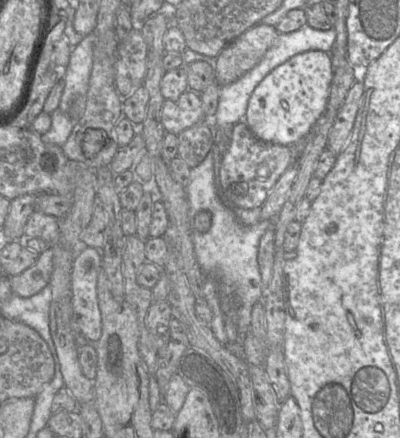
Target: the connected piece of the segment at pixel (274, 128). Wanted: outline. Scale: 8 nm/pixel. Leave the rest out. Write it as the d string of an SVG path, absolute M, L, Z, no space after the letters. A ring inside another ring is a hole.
M309 50L274 68L254 89L244 121L259 139L291 146L306 136L326 109L334 73L329 52Z

